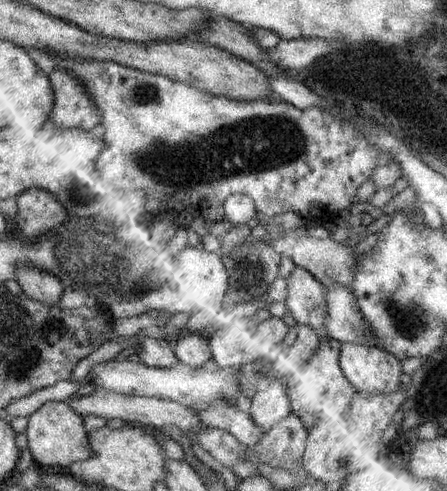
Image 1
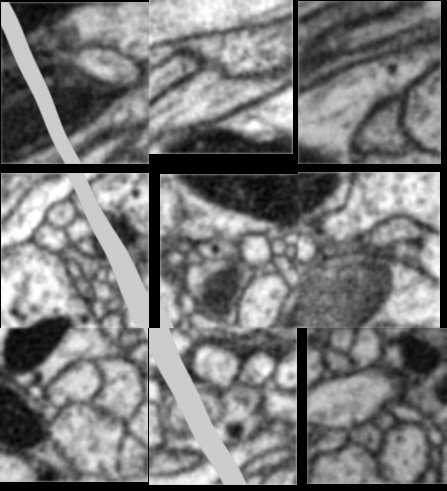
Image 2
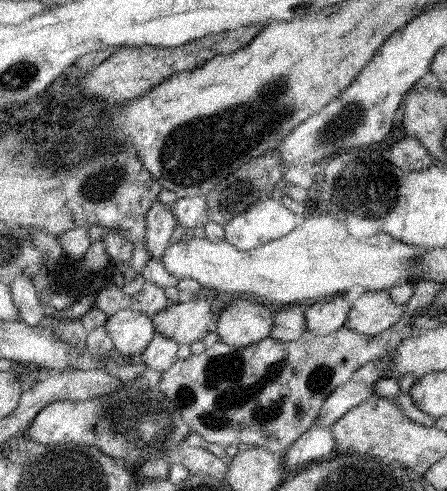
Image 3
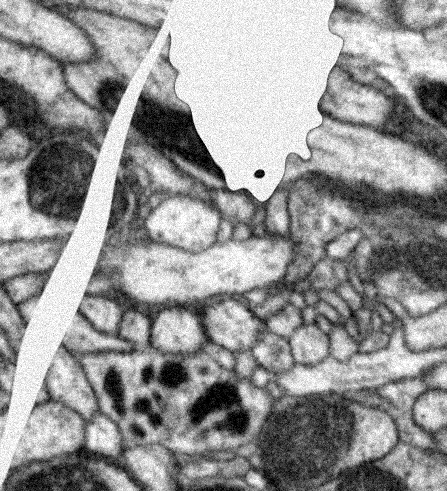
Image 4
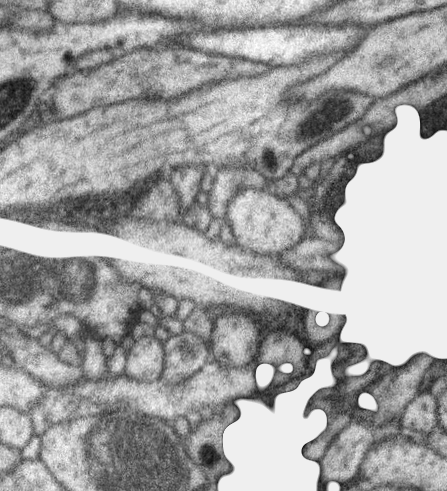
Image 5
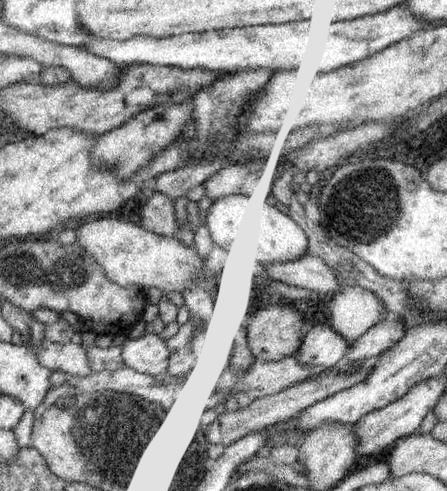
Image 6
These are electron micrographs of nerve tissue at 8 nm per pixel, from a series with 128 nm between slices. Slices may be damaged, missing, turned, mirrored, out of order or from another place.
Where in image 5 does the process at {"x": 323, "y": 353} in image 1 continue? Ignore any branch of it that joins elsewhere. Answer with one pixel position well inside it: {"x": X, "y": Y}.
{"x": 237, "y": 339}

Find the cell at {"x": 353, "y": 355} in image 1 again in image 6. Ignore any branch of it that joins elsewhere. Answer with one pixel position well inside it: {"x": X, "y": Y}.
{"x": 149, "y": 355}

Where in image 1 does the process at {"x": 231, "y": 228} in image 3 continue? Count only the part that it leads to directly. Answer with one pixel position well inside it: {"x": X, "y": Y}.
{"x": 198, "y": 283}

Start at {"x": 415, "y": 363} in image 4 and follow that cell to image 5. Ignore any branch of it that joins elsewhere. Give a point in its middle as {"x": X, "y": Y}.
{"x": 215, "y": 386}

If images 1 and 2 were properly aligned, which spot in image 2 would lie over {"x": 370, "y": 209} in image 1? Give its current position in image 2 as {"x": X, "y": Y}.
{"x": 66, "y": 248}

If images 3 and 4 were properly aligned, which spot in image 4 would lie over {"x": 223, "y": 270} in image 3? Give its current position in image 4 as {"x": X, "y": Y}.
{"x": 215, "y": 280}

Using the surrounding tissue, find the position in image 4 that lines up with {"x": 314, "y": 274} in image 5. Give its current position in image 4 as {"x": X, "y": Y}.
{"x": 137, "y": 267}

